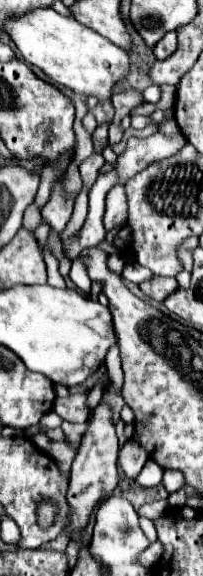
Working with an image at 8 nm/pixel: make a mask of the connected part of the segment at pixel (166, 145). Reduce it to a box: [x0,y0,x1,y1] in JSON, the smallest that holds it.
[115,131,187,183]

